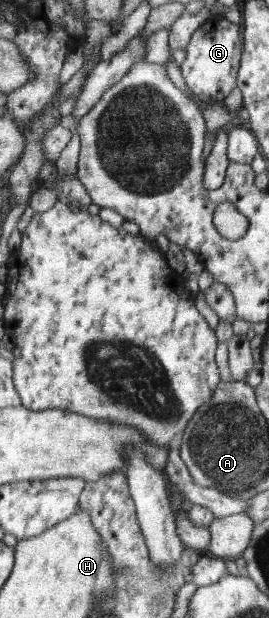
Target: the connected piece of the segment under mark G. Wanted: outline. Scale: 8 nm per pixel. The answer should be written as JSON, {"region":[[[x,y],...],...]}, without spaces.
{"region":[[[210,16],[192,36],[186,59],[179,66],[191,93],[200,100],[224,101],[236,87],[236,72],[239,70],[243,52],[242,24],[232,24],[227,18]]]}

